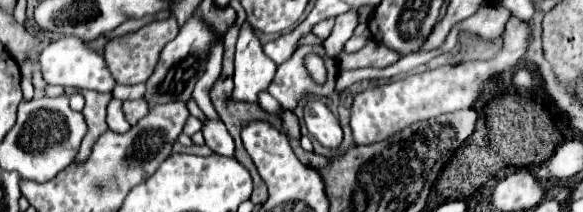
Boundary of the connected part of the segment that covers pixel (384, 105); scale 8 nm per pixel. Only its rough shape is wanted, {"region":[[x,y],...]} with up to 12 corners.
{"region":[[510,18],[490,62],[460,62],[364,90],[354,142],[472,108],[484,82],[524,60],[530,28]]}

